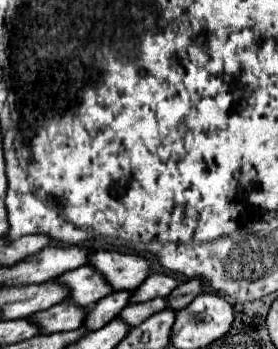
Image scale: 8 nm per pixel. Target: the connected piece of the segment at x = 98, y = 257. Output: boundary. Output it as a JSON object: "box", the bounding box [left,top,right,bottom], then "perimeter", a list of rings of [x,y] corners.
{"box":[89,252,149,292],"perimeter":[[[91,252],[89,266],[99,270],[115,292],[135,290],[149,274],[149,262],[145,258],[119,252]]]}

